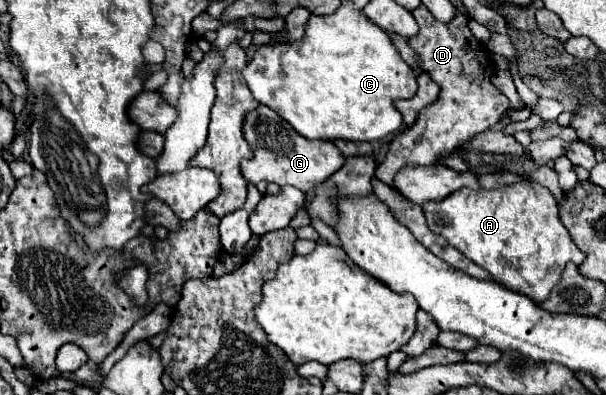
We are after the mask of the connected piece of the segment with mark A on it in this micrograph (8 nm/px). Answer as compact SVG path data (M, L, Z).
M518 182L510 186L502 186L498 190L458 190L450 194L442 202L428 202L422 206L428 228L440 236L444 236L458 252L462 252L466 258L470 258L474 264L482 266L490 272L490 276L504 284L506 288L520 292L534 302L542 304L548 300L552 288L558 286L558 280L562 276L562 270L568 262L582 264L586 258L582 250L576 248L576 244L570 240L570 234L566 232L564 224L558 216L558 204L548 188L536 184L536 182Z

